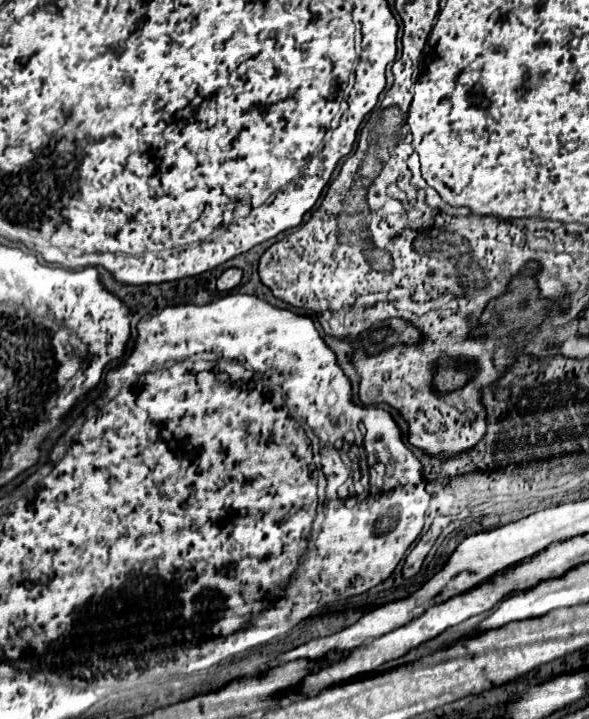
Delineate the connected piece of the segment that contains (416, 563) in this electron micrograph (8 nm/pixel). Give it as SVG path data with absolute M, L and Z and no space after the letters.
M437 524L431 526L429 532L423 534L423 536L419 538L419 542L415 544L415 548L409 552L409 556L407 556L405 564L403 564L403 578L411 578L411 576L415 576L415 574L419 572L419 568L421 568L427 552L431 550L433 542L437 540L437 530L439 530Z

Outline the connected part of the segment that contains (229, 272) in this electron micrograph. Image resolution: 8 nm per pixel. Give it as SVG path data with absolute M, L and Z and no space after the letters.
M227 268L217 278L217 290L231 290L241 282L241 270L239 268Z

